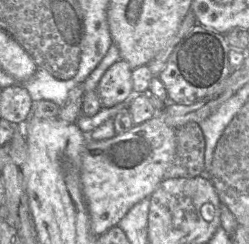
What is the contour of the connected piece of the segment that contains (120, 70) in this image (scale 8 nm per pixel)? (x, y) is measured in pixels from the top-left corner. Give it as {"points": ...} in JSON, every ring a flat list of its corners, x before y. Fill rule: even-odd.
{"points":[[123,59,106,70,97,87,101,105,107,108,126,100,132,91,132,68]]}

